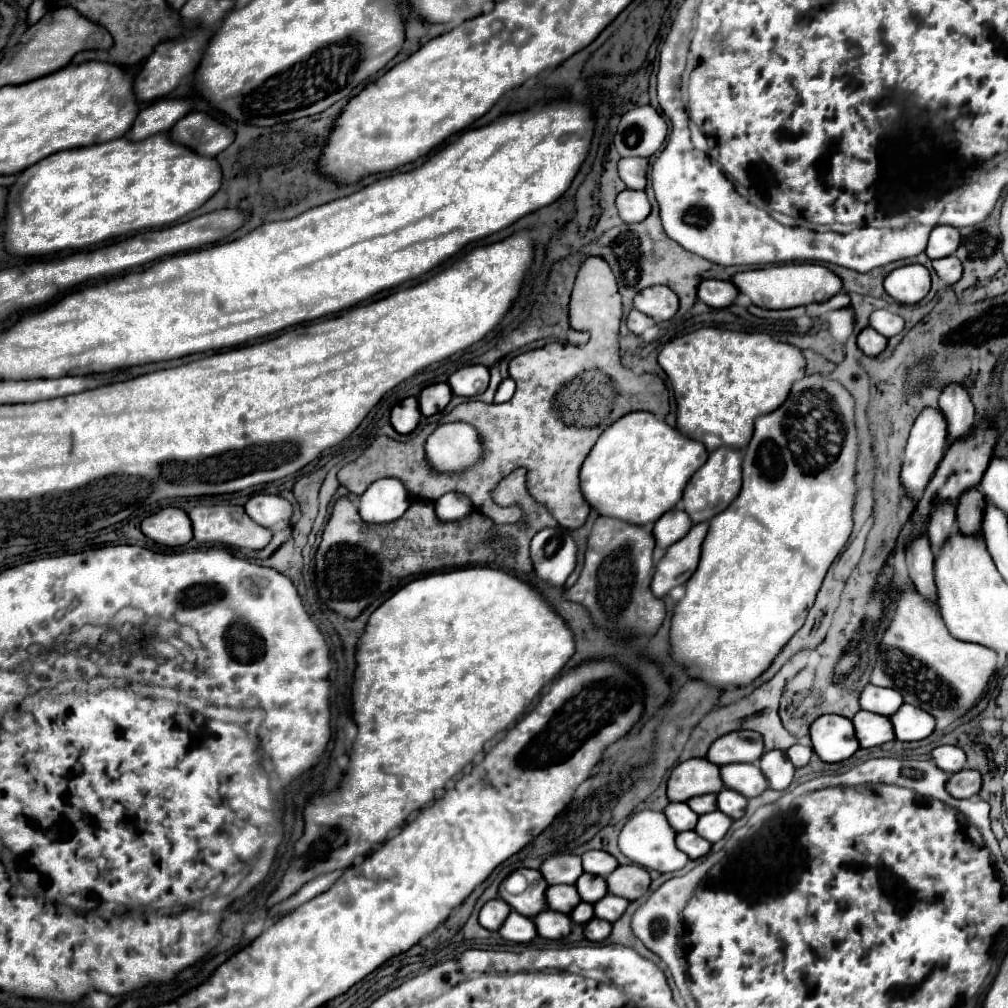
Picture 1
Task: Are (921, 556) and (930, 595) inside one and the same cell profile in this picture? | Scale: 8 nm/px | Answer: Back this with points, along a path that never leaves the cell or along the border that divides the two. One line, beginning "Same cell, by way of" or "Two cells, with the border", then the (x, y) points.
Same cell, by way of (927, 576)

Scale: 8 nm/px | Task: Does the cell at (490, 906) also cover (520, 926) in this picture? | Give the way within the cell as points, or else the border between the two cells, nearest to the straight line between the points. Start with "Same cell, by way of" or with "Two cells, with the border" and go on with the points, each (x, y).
Two cells, with the border (496, 934), (499, 932), (499, 929), (501, 929), (503, 923), (505, 923), (507, 917), (509, 917), (512, 910)

